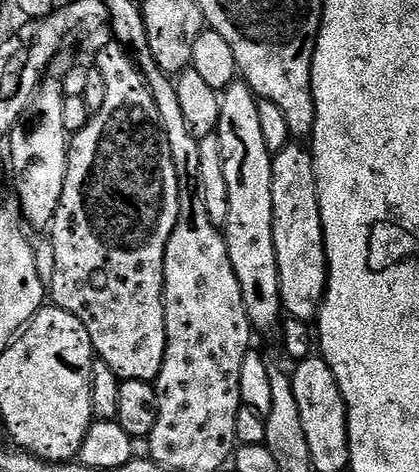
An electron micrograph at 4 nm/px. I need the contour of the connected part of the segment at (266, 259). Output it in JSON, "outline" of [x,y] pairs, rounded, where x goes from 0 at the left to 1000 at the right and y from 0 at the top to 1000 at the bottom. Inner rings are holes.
{"outline":[[[578,174],[549,178],[527,199],[527,237],[513,290],[527,305],[527,360],[537,360],[537,394],[547,400],[547,462],[527,489],[556,555],[556,581],[575,606],[589,672],[611,706],[663,697],[678,667],[666,629],[661,521],[652,521],[652,324],[632,309],[618,265],[613,210]]]}

